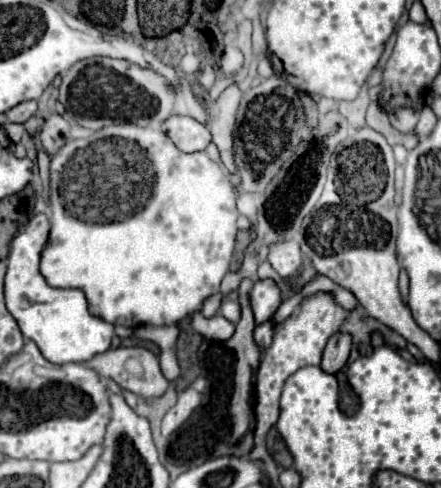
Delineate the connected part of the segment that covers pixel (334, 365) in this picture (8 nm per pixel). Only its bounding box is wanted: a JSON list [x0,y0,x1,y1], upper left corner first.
[320,334,352,374]

